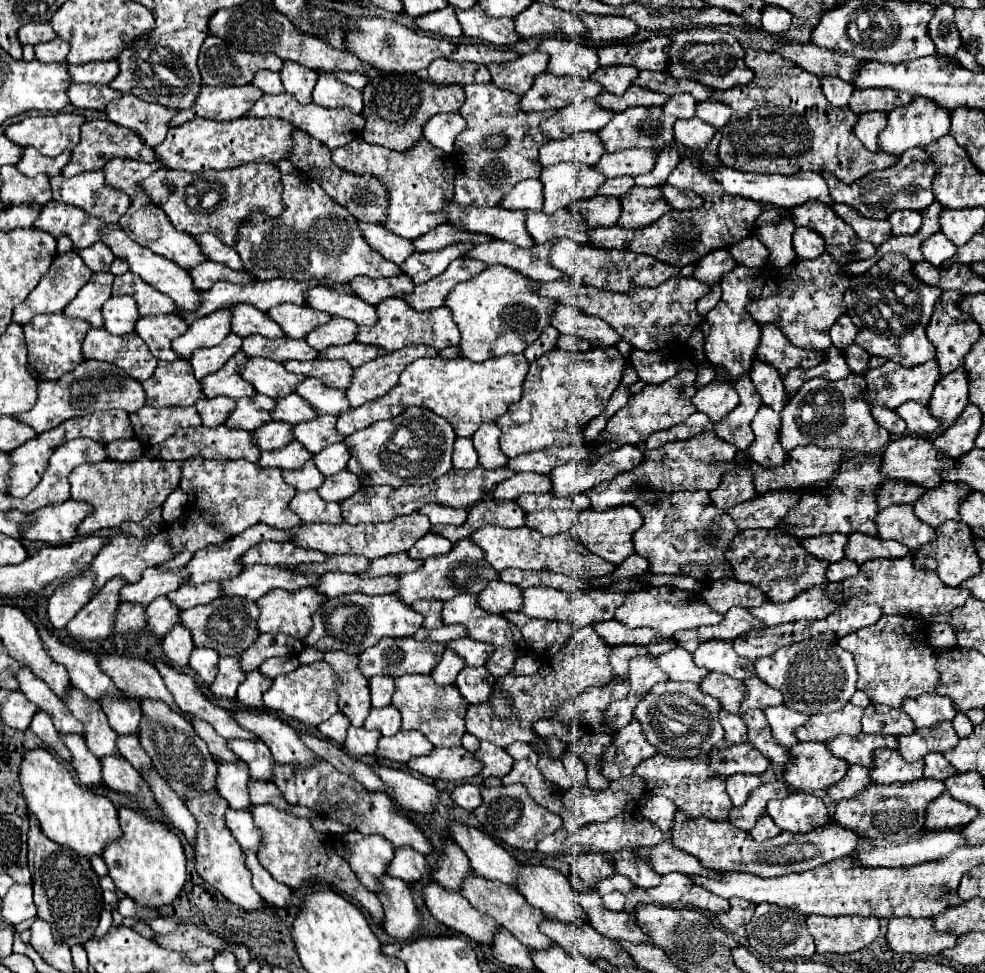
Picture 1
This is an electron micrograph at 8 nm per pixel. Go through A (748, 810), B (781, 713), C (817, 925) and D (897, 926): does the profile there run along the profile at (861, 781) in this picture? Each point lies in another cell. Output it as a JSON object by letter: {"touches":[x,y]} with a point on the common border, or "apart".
{"A":"apart","B":"apart","C":"apart","D":"apart"}

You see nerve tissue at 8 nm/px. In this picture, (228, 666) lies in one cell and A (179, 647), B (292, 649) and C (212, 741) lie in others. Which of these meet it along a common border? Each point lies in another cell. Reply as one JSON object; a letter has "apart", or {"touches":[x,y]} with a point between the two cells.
{"A":"apart","B":{"touches":[240,666]},"C":"apart"}

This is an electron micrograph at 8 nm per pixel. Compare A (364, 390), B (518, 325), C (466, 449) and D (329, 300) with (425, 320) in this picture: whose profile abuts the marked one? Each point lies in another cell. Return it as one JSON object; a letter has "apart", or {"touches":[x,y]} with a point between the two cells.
{"A":{"touches":[417,344]},"B":{"touches":[455,323]},"C":"apart","D":{"touches":[376,319]}}

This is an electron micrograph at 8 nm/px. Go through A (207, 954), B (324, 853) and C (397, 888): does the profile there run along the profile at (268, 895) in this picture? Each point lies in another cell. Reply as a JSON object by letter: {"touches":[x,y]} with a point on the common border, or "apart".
{"A":"apart","B":{"touches":[270,874]},"C":"apart"}

